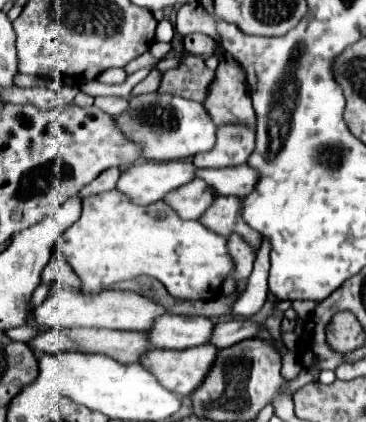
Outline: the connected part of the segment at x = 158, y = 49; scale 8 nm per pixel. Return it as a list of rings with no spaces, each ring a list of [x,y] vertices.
[[[155,41],[155,43],[151,43],[151,47],[149,47],[149,53],[157,59],[157,61],[161,61],[167,53],[171,51],[171,43],[161,43],[161,41]]]

